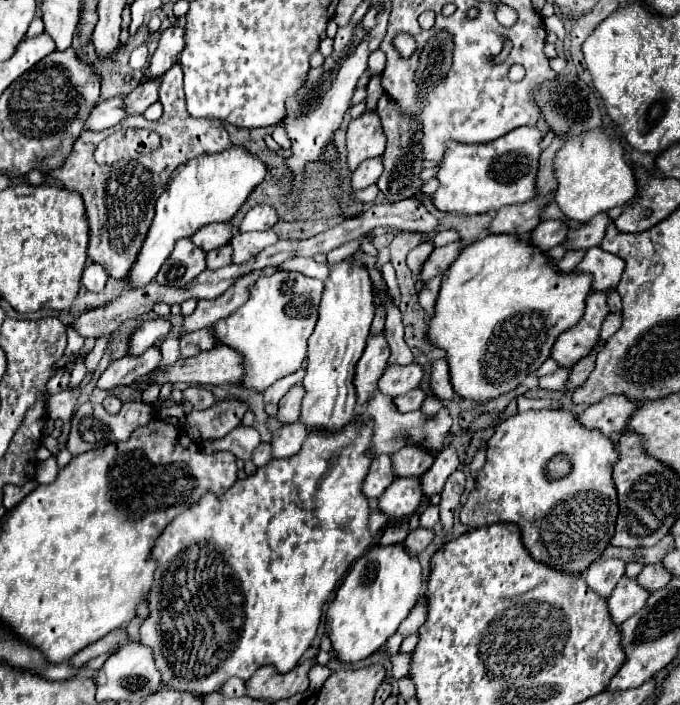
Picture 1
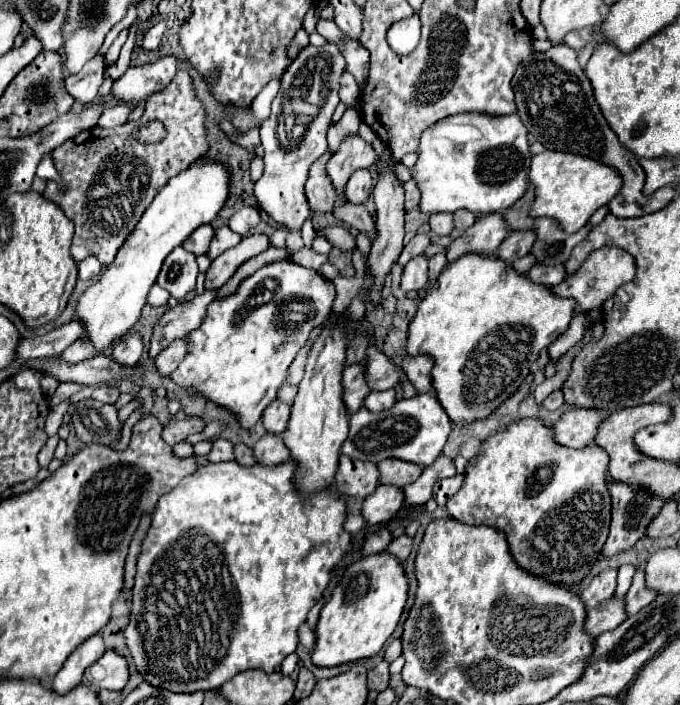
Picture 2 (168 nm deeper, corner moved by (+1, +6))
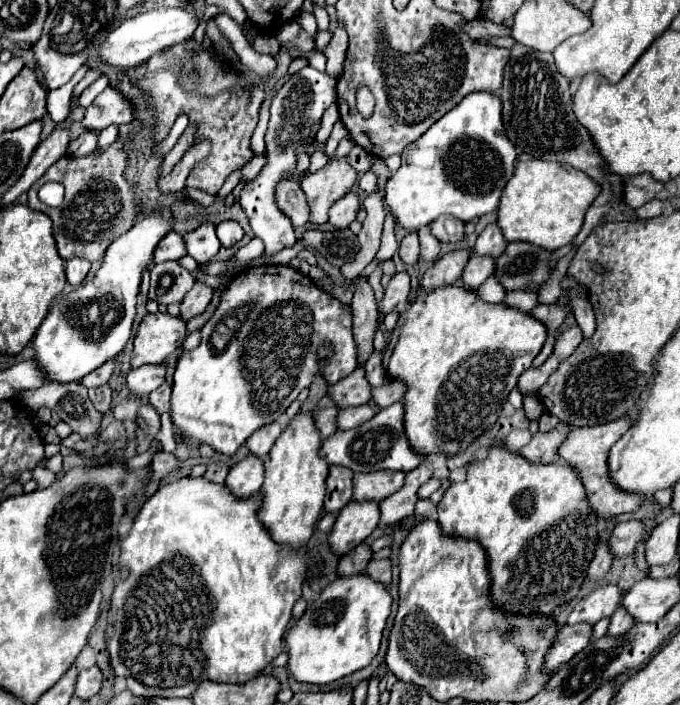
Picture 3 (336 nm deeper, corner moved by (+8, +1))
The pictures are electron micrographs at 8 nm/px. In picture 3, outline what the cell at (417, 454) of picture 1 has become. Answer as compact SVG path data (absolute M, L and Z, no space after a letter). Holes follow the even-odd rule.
M372 471L354 475L354 501L382 501L402 489L406 473Z

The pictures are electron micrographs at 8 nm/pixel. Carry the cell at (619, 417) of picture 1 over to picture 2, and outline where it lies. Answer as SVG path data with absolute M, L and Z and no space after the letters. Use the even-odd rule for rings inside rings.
M571 408L551 426L553 440L567 448L585 448L593 440L593 432L601 420L603 416L597 410Z

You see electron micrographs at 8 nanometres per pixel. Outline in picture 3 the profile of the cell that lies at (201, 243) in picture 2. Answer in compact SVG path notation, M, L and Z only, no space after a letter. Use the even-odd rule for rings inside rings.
M172 231L158 245L158 249L154 253L154 261L156 263L162 263L162 261L178 261L184 255L186 255L186 245L182 245L182 235L176 233L176 231Z

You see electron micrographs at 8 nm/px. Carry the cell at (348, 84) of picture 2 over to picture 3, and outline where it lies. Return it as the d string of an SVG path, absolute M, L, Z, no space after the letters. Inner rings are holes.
M292 51L292 55L294 57L298 57L298 55L304 55L304 57L308 57L308 63L314 67L314 69L318 69L318 71L324 71L326 69L326 55L324 53L300 53L300 51Z

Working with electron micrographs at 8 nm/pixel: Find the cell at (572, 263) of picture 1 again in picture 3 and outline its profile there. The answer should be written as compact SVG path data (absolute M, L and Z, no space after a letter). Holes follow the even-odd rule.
M532 289L508 291L506 297L504 297L504 303L510 305L510 307L518 307L522 311L530 311L538 303L538 291L532 291Z

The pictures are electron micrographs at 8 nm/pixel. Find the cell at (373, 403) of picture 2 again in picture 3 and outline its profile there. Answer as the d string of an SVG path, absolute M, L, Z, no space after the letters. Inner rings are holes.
M370 403L350 407L350 409L340 409L340 413L338 413L338 429L354 429L354 427L362 425L364 421L368 421L374 413L376 413L376 409Z

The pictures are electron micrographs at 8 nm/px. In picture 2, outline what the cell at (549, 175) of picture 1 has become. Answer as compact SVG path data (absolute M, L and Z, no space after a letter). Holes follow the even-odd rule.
M527 188L527 192L503 212L509 230L531 230L533 220L529 220L529 200L533 200L533 188Z

